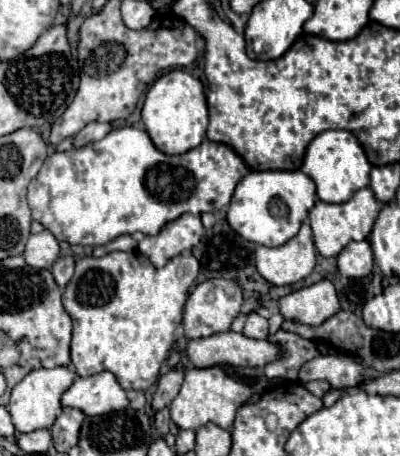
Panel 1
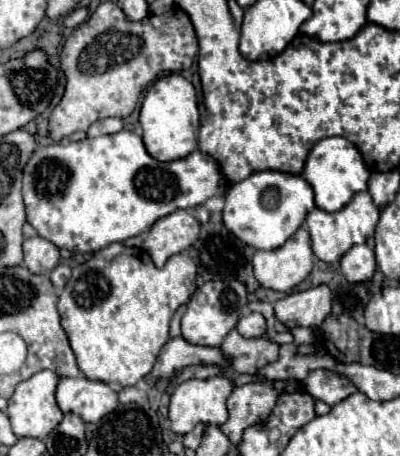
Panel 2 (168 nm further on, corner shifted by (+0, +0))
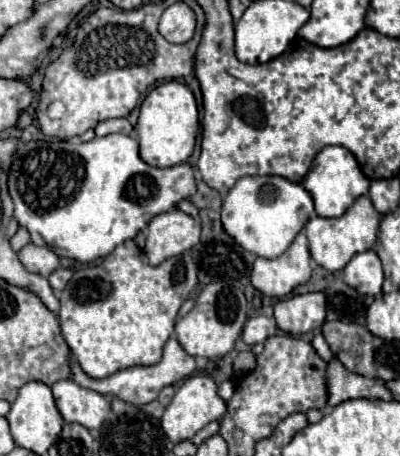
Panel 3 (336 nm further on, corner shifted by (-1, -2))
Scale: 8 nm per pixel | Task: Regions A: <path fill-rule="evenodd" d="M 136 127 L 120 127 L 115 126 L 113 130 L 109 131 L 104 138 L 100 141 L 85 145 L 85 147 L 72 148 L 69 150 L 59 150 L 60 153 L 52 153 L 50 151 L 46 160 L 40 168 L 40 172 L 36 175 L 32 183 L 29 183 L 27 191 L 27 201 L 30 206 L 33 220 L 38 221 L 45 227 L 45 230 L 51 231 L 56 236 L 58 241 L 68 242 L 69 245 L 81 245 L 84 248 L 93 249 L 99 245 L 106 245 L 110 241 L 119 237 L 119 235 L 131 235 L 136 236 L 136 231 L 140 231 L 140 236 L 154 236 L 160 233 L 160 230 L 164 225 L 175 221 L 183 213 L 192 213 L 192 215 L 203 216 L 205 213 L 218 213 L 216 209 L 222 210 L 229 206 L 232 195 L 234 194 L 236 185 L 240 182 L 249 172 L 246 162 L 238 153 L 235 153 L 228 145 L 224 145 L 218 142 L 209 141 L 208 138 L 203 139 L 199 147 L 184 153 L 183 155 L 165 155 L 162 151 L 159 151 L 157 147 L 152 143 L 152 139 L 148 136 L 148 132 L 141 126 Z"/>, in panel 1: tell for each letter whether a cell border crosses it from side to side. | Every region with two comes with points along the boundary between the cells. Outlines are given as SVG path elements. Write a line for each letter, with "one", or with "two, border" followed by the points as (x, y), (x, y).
A: one

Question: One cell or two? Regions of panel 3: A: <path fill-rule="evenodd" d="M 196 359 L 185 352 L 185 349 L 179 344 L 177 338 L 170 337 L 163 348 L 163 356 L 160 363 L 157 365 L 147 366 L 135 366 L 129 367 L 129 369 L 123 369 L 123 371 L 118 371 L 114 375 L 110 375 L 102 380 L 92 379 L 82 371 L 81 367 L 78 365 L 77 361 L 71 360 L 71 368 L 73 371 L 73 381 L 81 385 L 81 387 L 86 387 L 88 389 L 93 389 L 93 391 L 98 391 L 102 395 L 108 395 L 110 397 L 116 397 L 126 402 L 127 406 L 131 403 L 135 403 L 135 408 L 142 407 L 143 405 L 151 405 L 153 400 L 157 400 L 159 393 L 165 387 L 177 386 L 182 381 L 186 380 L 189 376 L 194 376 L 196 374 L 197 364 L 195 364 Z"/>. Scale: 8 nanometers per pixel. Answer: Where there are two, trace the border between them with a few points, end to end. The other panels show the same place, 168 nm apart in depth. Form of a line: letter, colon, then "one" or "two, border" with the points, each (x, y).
A: one

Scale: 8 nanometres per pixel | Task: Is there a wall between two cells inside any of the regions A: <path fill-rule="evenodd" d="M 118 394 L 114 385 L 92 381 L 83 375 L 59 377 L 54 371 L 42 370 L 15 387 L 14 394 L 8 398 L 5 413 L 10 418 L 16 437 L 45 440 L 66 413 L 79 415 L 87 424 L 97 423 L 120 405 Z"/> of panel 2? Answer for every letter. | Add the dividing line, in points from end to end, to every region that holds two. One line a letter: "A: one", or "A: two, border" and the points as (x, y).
A: two, border (59, 377), (55, 386), (54, 396), (57, 406), (63, 414)

